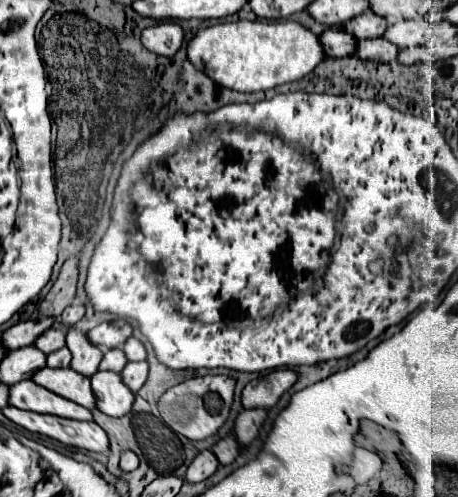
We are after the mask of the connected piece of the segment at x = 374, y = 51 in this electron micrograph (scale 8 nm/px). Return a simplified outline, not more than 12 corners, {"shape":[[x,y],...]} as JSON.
{"shape":[[385,38],[357,44],[355,58],[393,62],[395,46]]}

